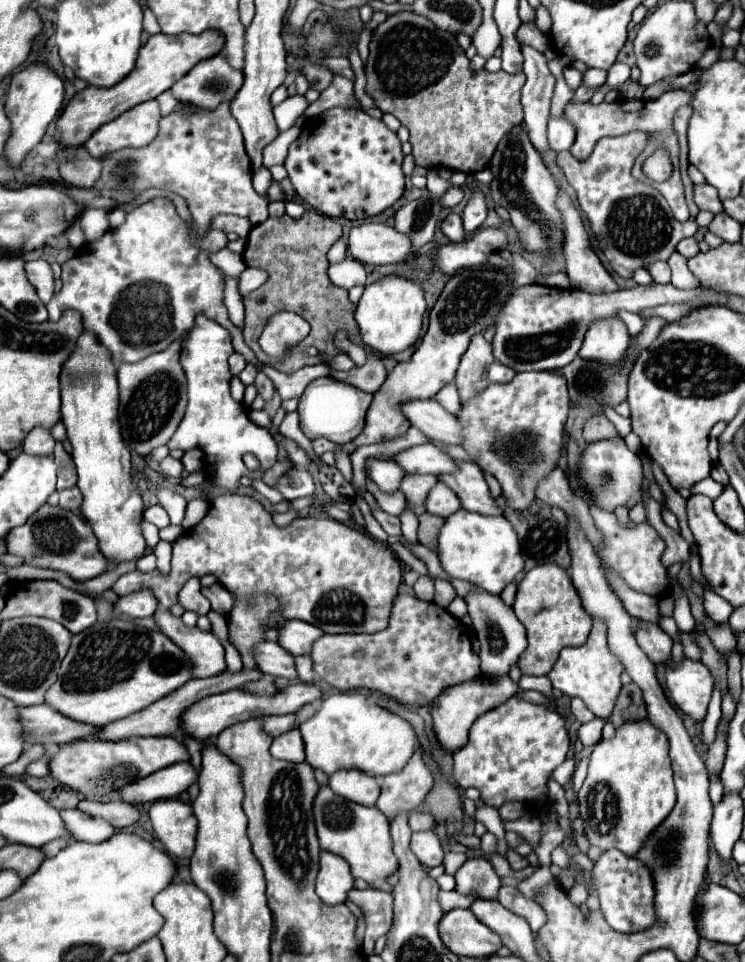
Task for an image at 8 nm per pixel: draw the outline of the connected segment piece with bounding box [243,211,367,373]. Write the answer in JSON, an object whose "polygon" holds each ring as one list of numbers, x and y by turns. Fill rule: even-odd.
{"polygon":[[305,211,301,219,291,219,289,215,269,217,265,223,251,229,251,233,247,237,243,261,247,267,257,267,257,269,267,271,269,279,259,289,255,289,251,295,247,295,243,301,245,303,243,337,261,363,265,363,267,355,259,347,259,335,263,333,263,327,267,325,267,321,279,311,293,311,311,325,311,333,307,335,307,339,303,339,281,359,273,359,275,369,279,369,283,373,293,373,305,365,323,363,321,357,311,357,311,359,303,357,303,351,309,345,317,347,321,353,325,353,329,357,337,355,339,351,333,345,333,335,339,329,345,329,353,343,367,347,361,341,359,327,353,319,355,307,347,299,347,291,341,287,335,287,327,275,327,267,329,267,327,251,339,237,341,237,341,225,337,223,337,219,325,217,317,211]]}

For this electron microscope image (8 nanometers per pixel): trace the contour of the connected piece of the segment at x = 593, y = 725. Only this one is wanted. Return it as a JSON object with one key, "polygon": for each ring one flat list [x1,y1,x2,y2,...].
{"polygon":[[593,719,591,723,585,723,579,727,579,741,585,747,595,745,601,739,601,729,603,729,603,721,601,719]]}

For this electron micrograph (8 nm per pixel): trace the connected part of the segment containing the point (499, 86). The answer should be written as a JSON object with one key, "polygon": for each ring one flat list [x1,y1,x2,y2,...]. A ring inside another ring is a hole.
{"polygon":[[399,11,389,15,385,23,381,23,369,43,369,63,365,63,367,77,367,93,375,99,375,105,383,113,395,115,401,125,405,125,411,133,413,157,421,167,445,167,475,173,489,165,497,143,513,125,523,121,521,109,521,89,525,85,525,75,517,73,489,73,485,69,473,71,469,67,469,59,465,51,457,45,455,35,433,27,433,23,421,15,411,11]]}

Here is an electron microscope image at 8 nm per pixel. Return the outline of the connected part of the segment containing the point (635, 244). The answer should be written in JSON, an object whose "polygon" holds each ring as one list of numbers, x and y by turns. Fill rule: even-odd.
{"polygon":[[683,105,677,109,673,119,673,131,679,137,679,161,681,161,681,179,685,185,685,199,691,209,691,217,685,223,677,219,669,219,663,209,659,207,659,195,649,185,637,181,631,175,633,163,637,155,645,149,645,145,653,139,649,133,633,131,621,137,605,137,601,139,593,153,585,161,577,161,569,151,557,153,557,165,561,167,563,175,567,177,569,185,577,193,577,201,581,211,587,215,593,235,599,241,599,249,611,263,613,271,625,279,633,277,633,271,647,267,655,261,667,261,669,255,675,251,677,243,685,237,693,237,697,233,695,217,699,213,693,201,693,183,687,175,687,121,691,117,691,107]]}

